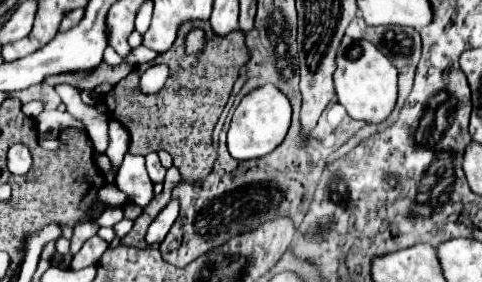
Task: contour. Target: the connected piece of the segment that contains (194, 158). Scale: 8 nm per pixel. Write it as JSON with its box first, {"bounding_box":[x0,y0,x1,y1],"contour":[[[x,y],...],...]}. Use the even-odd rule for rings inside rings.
{"bounding_box":[100,21,250,183],"contour":[[[190,21],[182,23],[172,49],[156,57],[156,59],[166,59],[166,65],[170,65],[170,77],[156,95],[144,95],[138,91],[138,79],[146,69],[144,65],[140,65],[132,69],[128,77],[116,83],[112,91],[102,95],[100,99],[108,107],[108,115],[120,121],[128,129],[130,133],[128,153],[148,155],[150,151],[164,149],[172,155],[174,165],[180,169],[182,177],[190,183],[196,183],[212,173],[212,167],[216,163],[216,151],[212,147],[212,131],[240,75],[240,67],[244,67],[250,61],[250,51],[246,47],[242,31],[232,31],[220,37],[210,27],[206,49],[198,57],[186,55],[184,39],[190,27],[192,27]]]}

